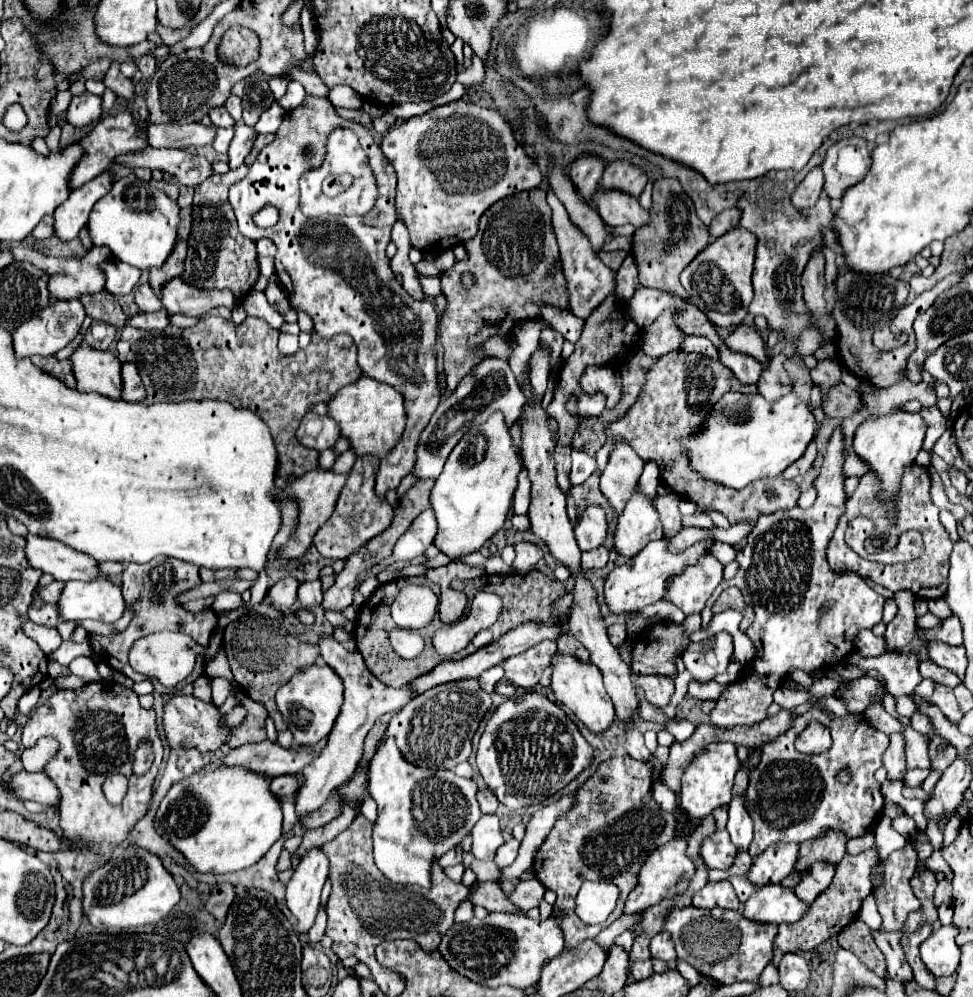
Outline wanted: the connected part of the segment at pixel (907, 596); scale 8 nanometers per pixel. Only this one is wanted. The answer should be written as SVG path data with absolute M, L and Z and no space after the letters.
M895 593L895 601L899 613L891 623L887 623L887 631L885 631L885 643L889 653L899 651L901 647L909 647L917 631L917 615L913 607L915 597L911 597L911 593Z

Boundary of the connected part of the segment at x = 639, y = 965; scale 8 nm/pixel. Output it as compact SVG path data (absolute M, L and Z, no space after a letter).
M651 959L647 961L637 961L631 965L631 975L635 981L641 981L641 979L647 979L653 975L653 965L651 965Z

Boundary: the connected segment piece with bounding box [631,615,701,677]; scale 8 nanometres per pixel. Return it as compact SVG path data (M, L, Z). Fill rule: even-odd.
M697 615L685 619L683 625L675 623L657 623L647 627L635 639L633 649L633 673L637 675L669 675L673 677L675 671L675 651L685 649L689 641L683 637L683 629L697 631L701 621Z

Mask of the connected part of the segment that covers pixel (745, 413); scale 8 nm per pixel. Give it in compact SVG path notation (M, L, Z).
M727 393L723 395L717 405L711 409L711 417L705 421L705 427L699 435L683 441L689 449L691 465L697 473L701 473L703 479L723 483L731 489L743 489L751 481L757 481L759 477L777 477L781 475L793 461L797 461L807 445L815 437L815 415L811 413L809 405L801 401L795 393L789 393L775 401L773 405L767 403L761 395L741 395L741 393Z

